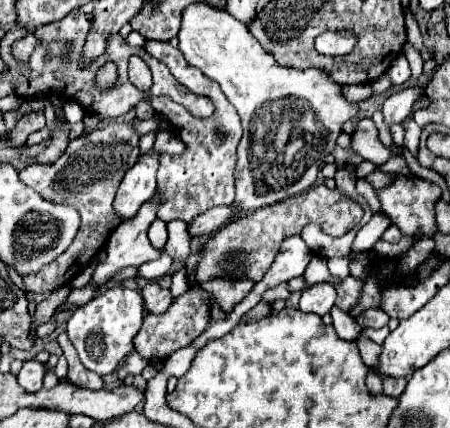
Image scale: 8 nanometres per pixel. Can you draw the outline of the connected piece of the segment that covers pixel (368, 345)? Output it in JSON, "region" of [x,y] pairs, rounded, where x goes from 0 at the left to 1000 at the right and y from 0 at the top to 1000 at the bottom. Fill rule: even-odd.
{"region":[[[800,785],[800,790],[791,794],[791,804],[796,804],[796,813],[800,813],[804,841],[809,841],[822,860],[836,855],[840,832],[844,832],[844,822],[849,822],[849,808],[840,808],[836,799],[827,799],[827,794],[813,790],[813,785]]]}

